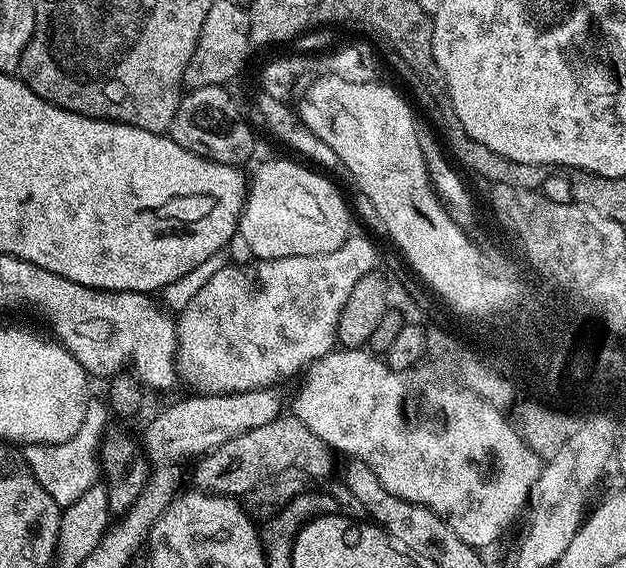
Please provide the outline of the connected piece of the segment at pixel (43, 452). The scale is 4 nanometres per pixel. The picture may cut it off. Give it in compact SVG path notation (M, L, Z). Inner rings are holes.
M87 402L87 413L83 417L83 425L71 441L63 441L59 445L39 445L34 443L24 448L23 454L25 463L33 471L33 476L51 493L51 497L61 506L67 508L87 489L91 489L97 482L99 476L99 452L101 450L101 441L107 434L105 422L111 419L111 412L104 402Z

